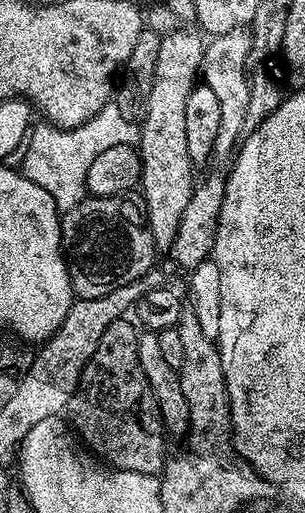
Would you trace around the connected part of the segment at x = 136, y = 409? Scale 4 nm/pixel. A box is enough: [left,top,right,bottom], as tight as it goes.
[69,318,165,476]

